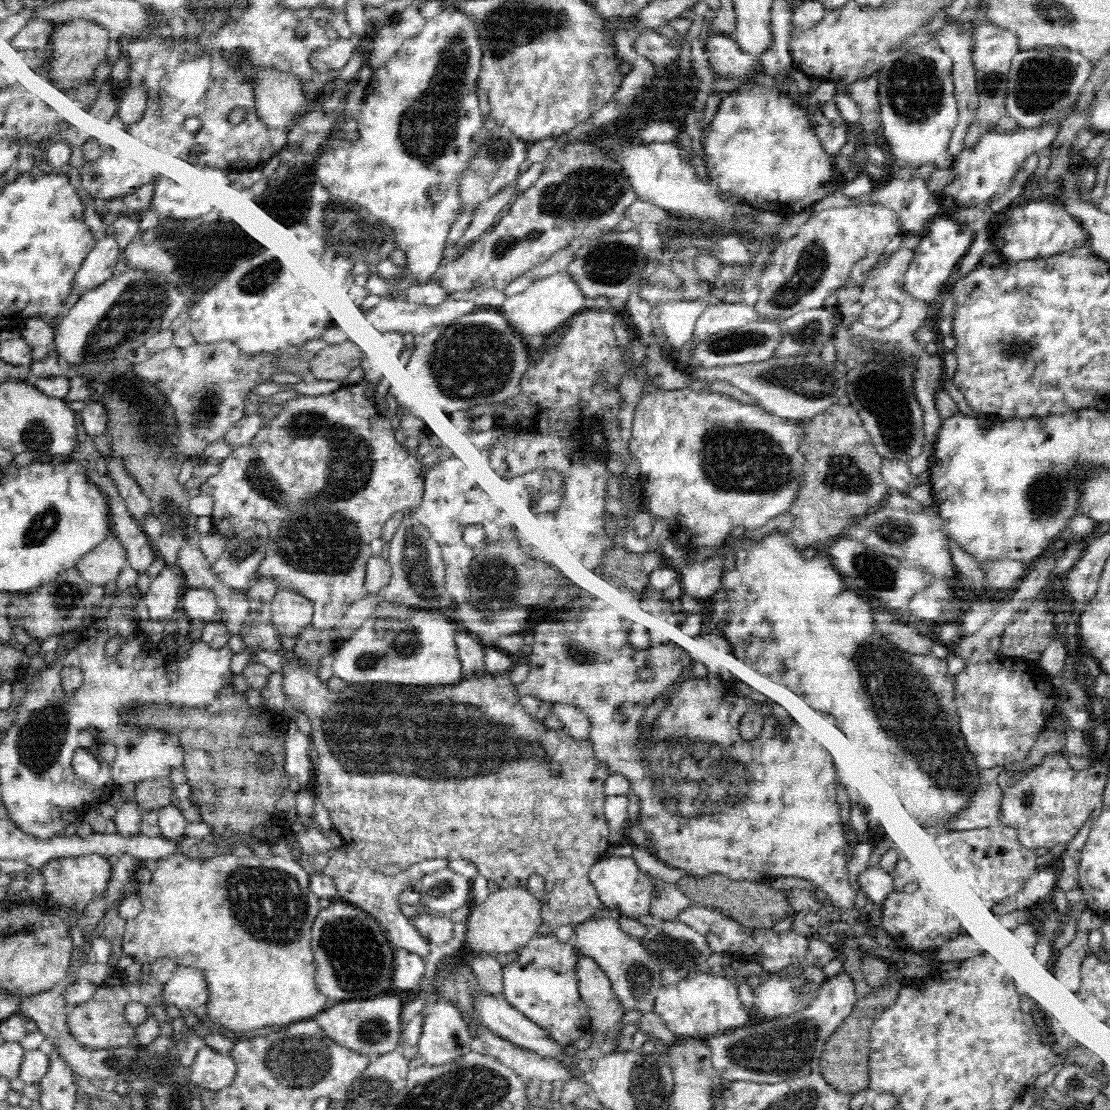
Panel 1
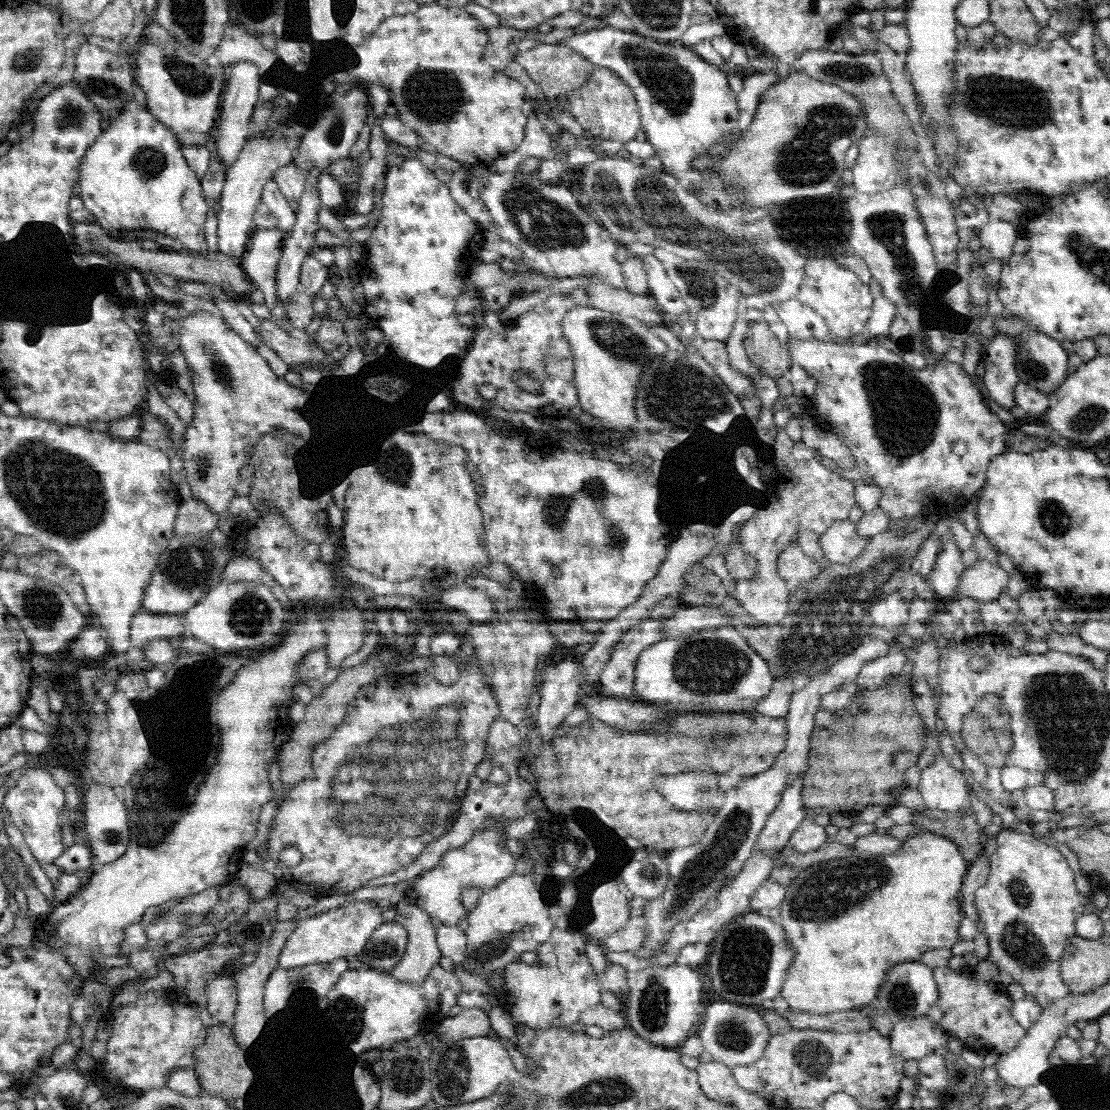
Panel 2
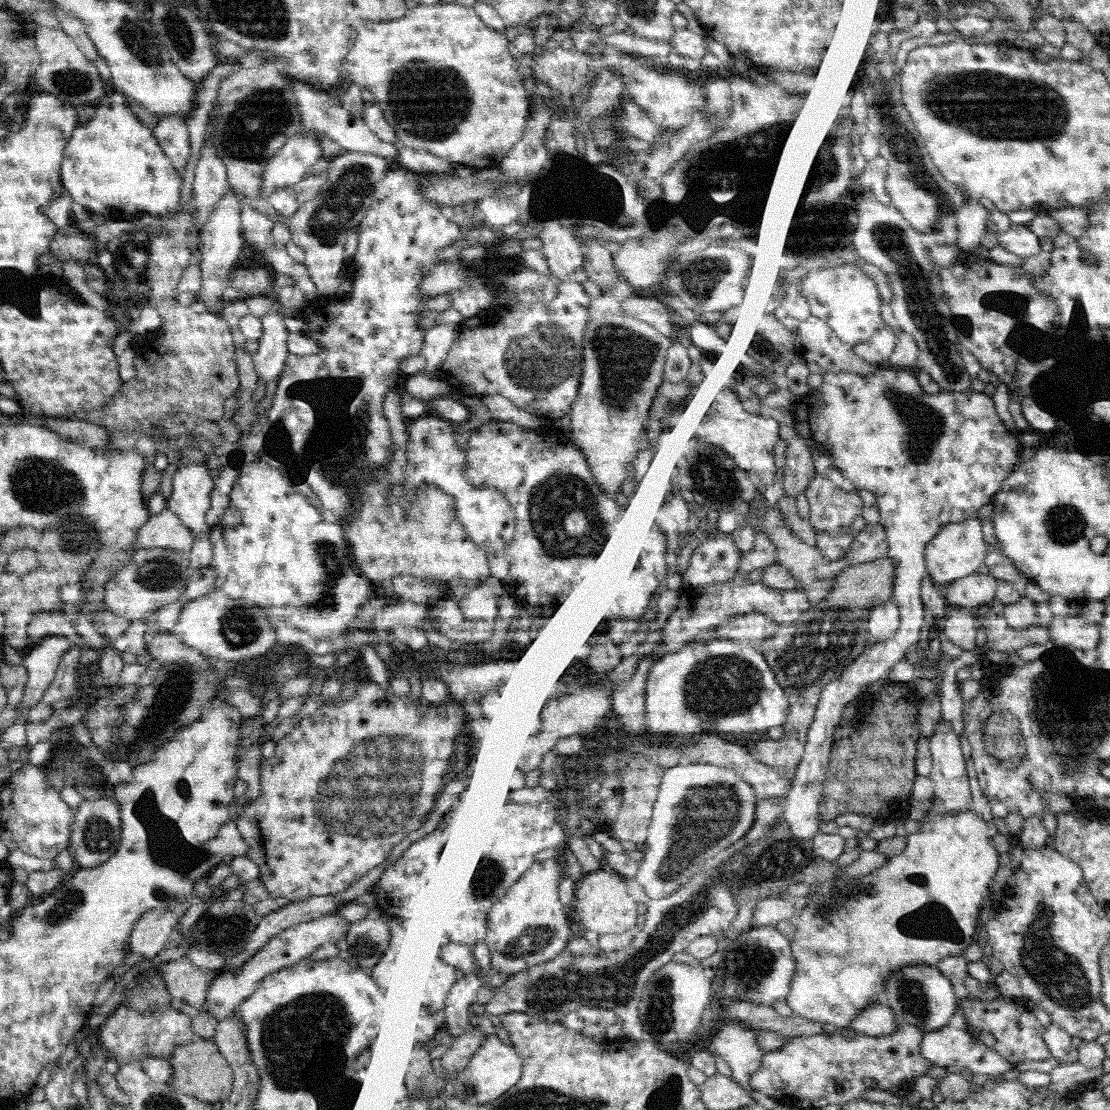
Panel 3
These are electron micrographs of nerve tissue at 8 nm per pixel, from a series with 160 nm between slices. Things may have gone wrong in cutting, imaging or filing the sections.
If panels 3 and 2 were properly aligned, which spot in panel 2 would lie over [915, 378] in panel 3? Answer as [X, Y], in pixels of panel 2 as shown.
[902, 372]

